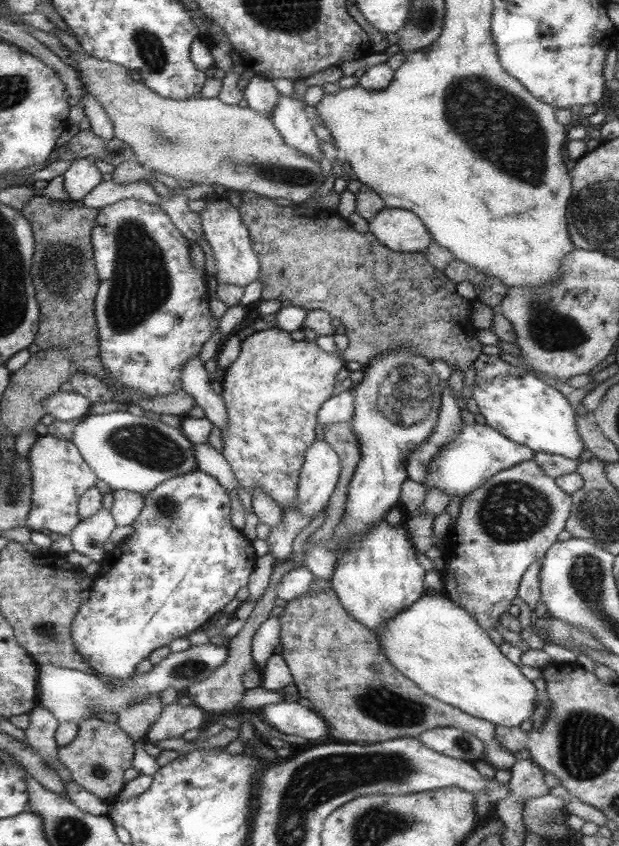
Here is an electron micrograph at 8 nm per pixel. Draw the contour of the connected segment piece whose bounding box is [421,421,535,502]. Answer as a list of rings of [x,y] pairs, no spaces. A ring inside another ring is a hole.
[[[474,421],[472,424],[461,423],[461,431],[457,431],[451,441],[443,443],[437,456],[431,459],[425,479],[422,485],[427,488],[437,488],[445,492],[449,499],[457,498],[459,502],[479,488],[481,484],[497,472],[505,468],[514,467],[515,464],[522,463],[534,456],[534,451],[526,445],[515,444],[510,438],[503,436],[502,433],[495,431],[484,424]]]

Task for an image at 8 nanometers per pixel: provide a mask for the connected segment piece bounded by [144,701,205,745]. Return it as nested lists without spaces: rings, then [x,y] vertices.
[[[177,701],[162,705],[161,713],[148,728],[144,741],[153,745],[165,738],[179,738],[187,730],[199,728],[205,722],[205,712],[198,705],[181,706]]]

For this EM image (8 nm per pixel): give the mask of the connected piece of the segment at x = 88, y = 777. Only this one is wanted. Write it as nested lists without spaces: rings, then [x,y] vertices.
[[[90,718],[81,722],[77,738],[61,748],[59,754],[61,763],[65,763],[65,767],[71,771],[76,784],[99,798],[109,798],[125,788],[125,772],[134,768],[135,741],[118,723]]]

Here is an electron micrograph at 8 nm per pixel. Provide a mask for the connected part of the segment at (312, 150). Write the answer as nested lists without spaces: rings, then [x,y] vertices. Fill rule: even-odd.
[[[279,95],[270,115],[270,121],[281,134],[282,140],[319,164],[323,158],[321,146],[313,132],[307,107],[301,101]]]

